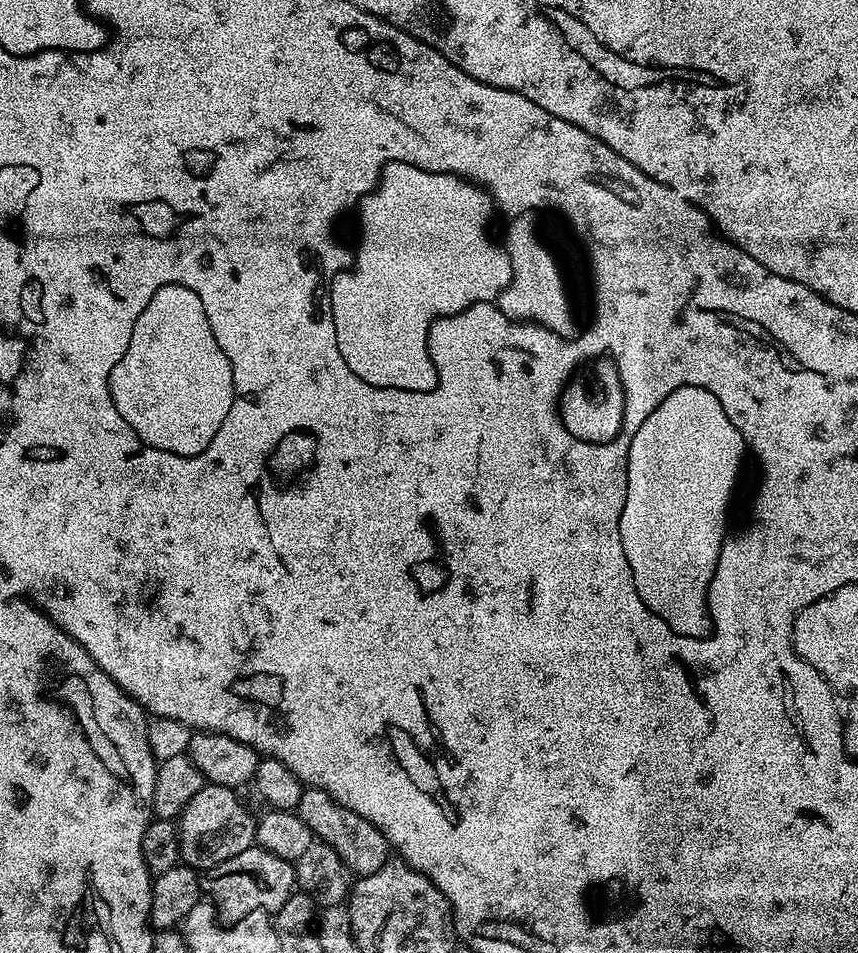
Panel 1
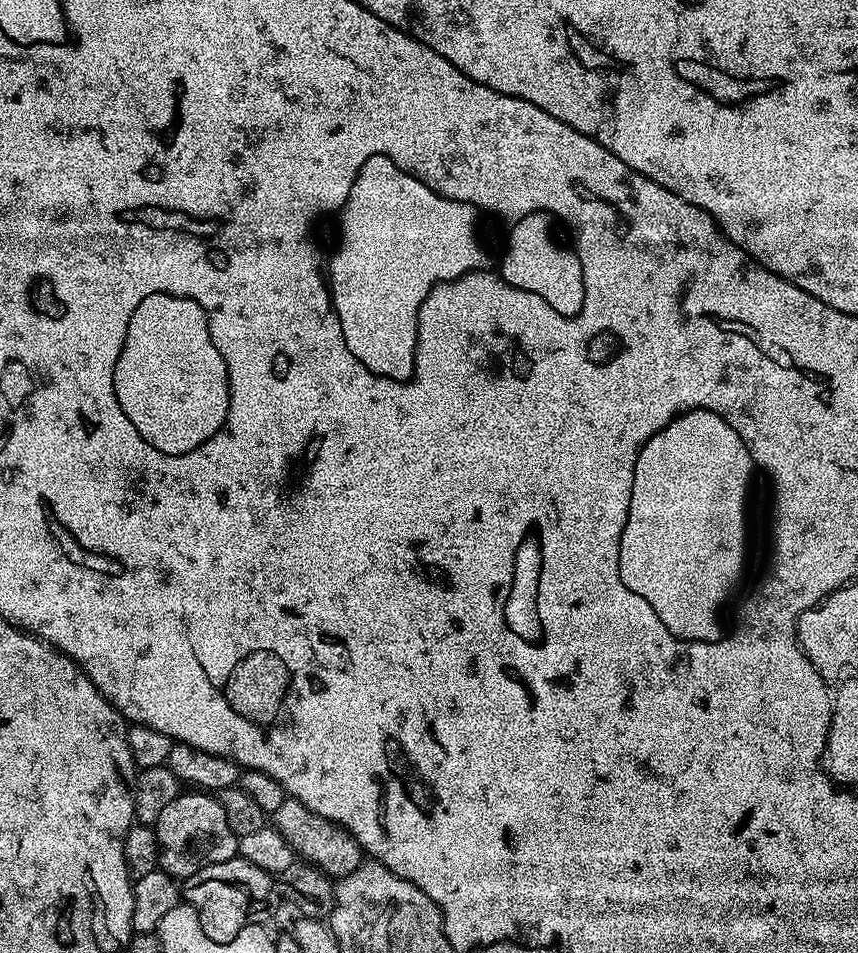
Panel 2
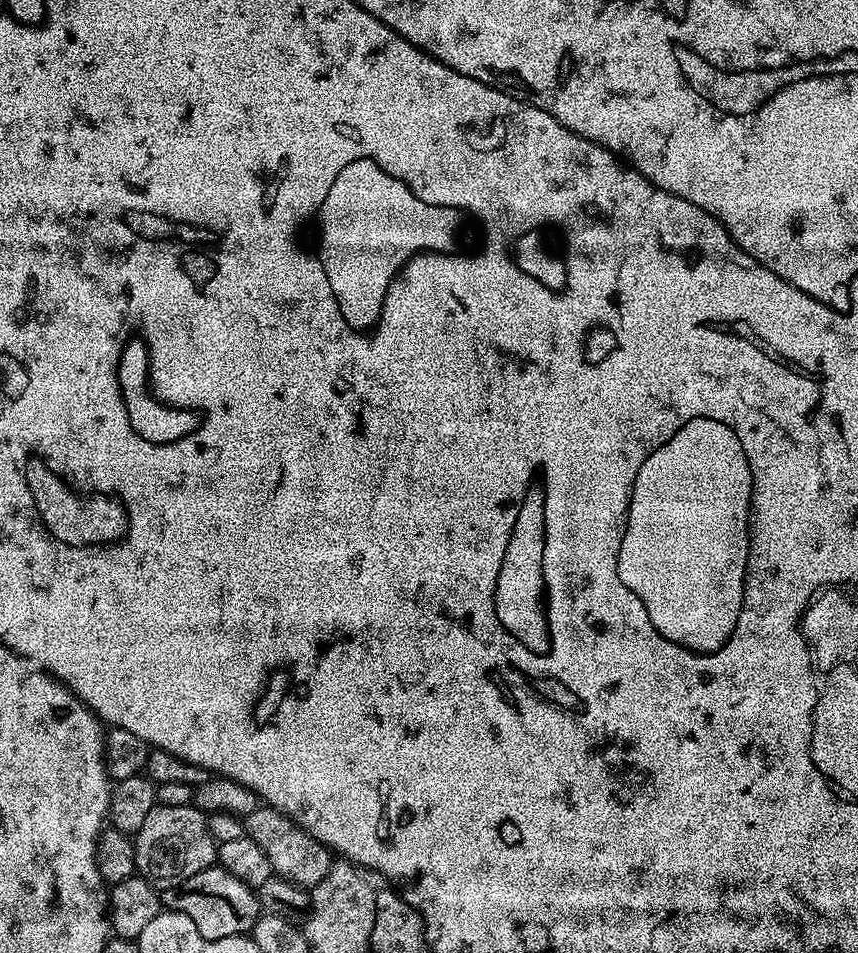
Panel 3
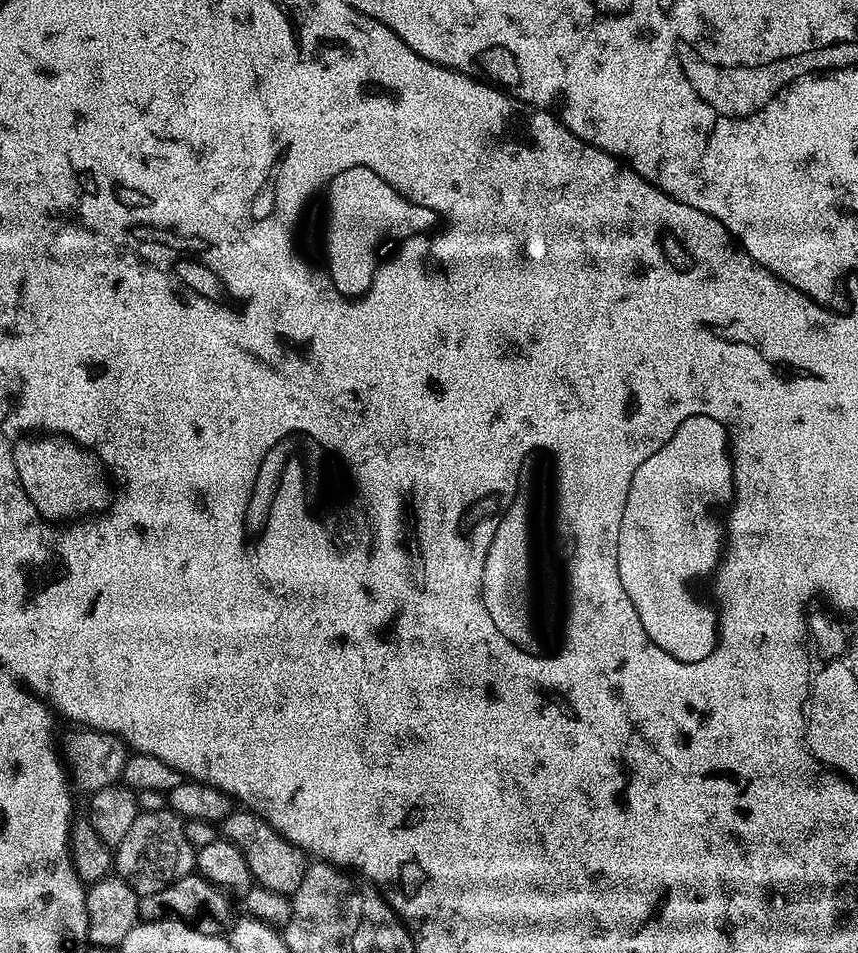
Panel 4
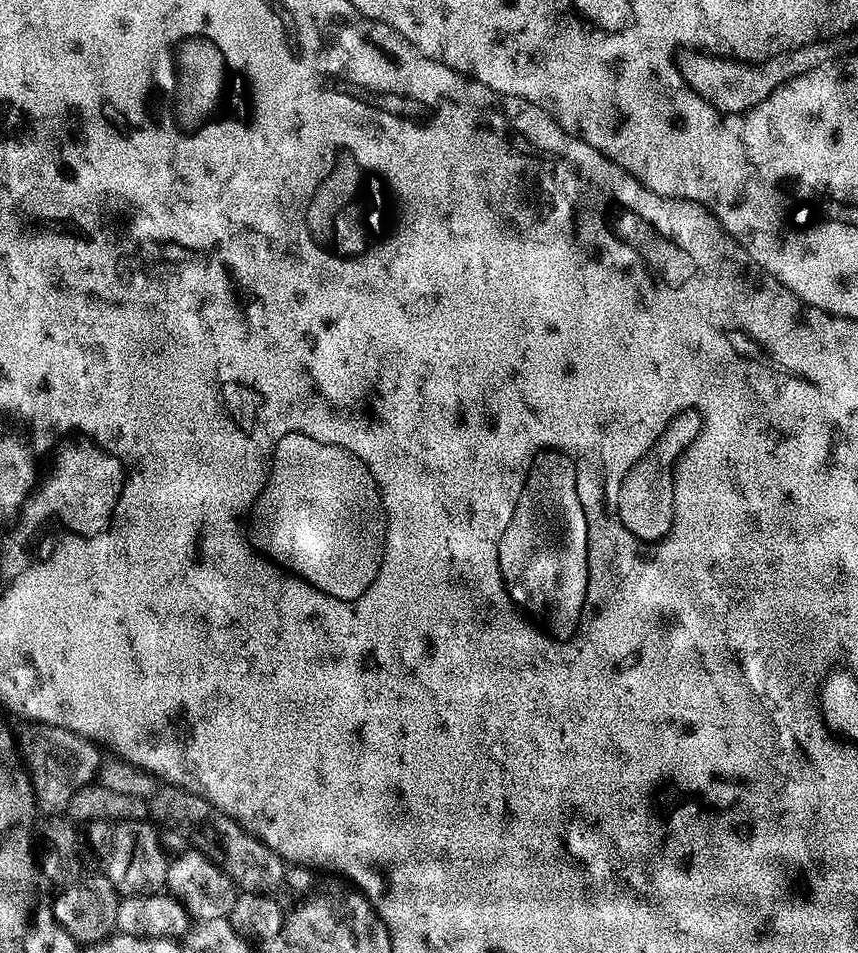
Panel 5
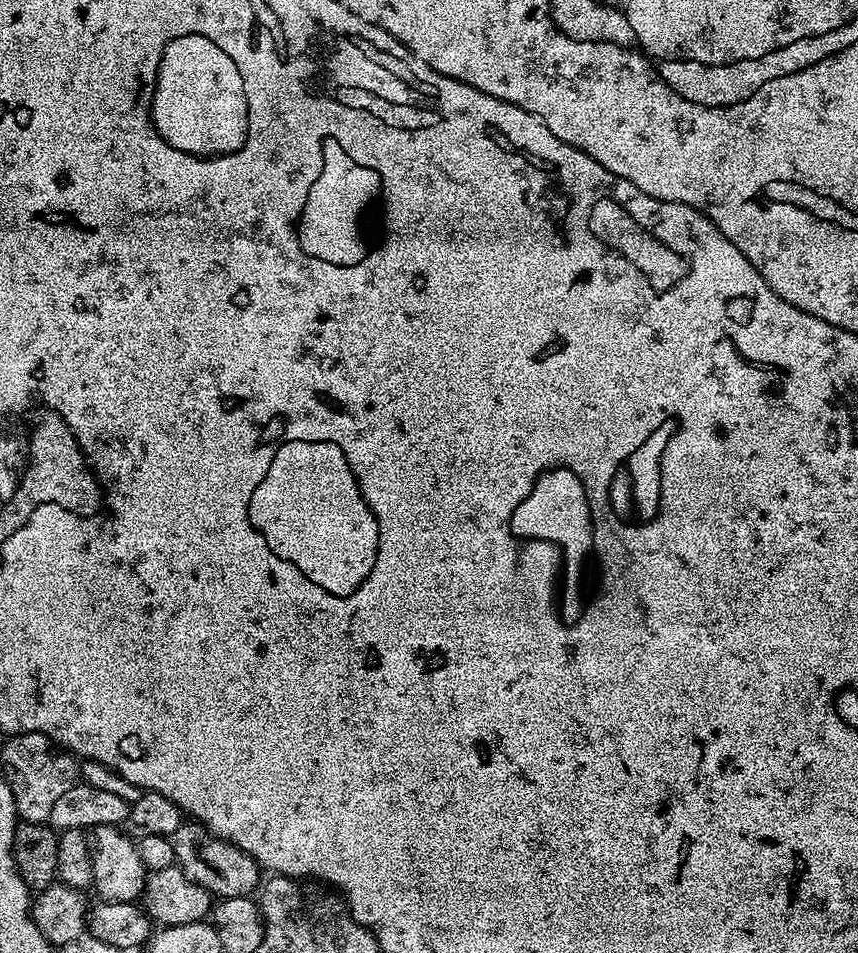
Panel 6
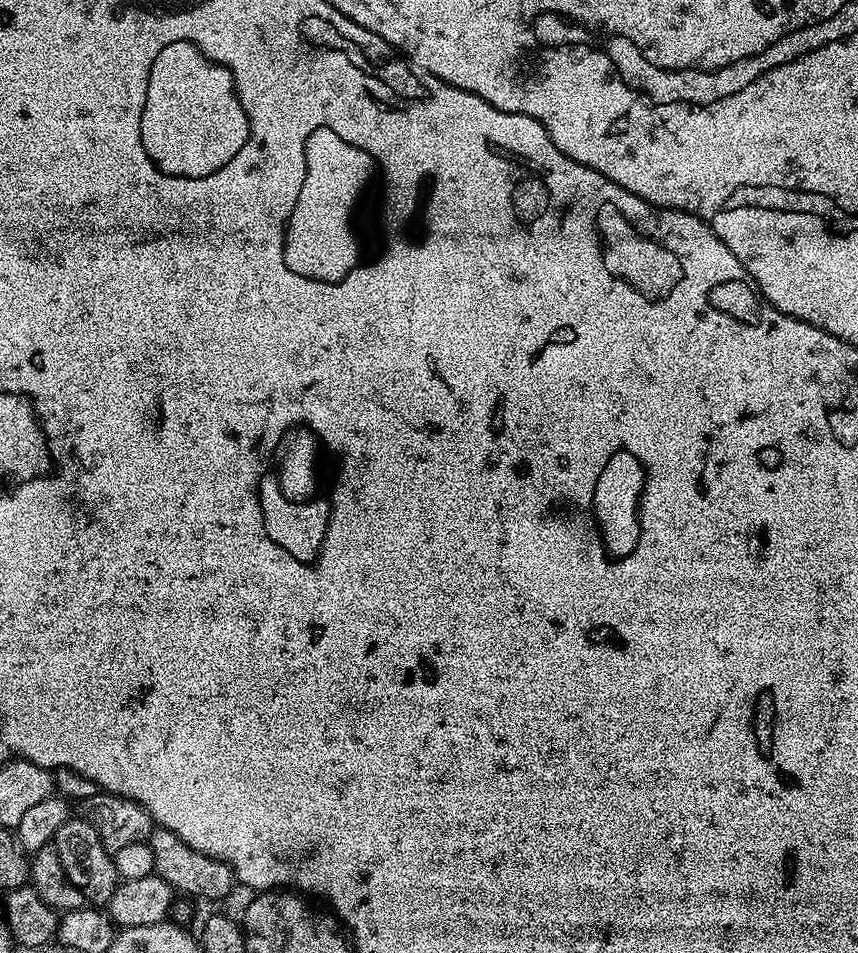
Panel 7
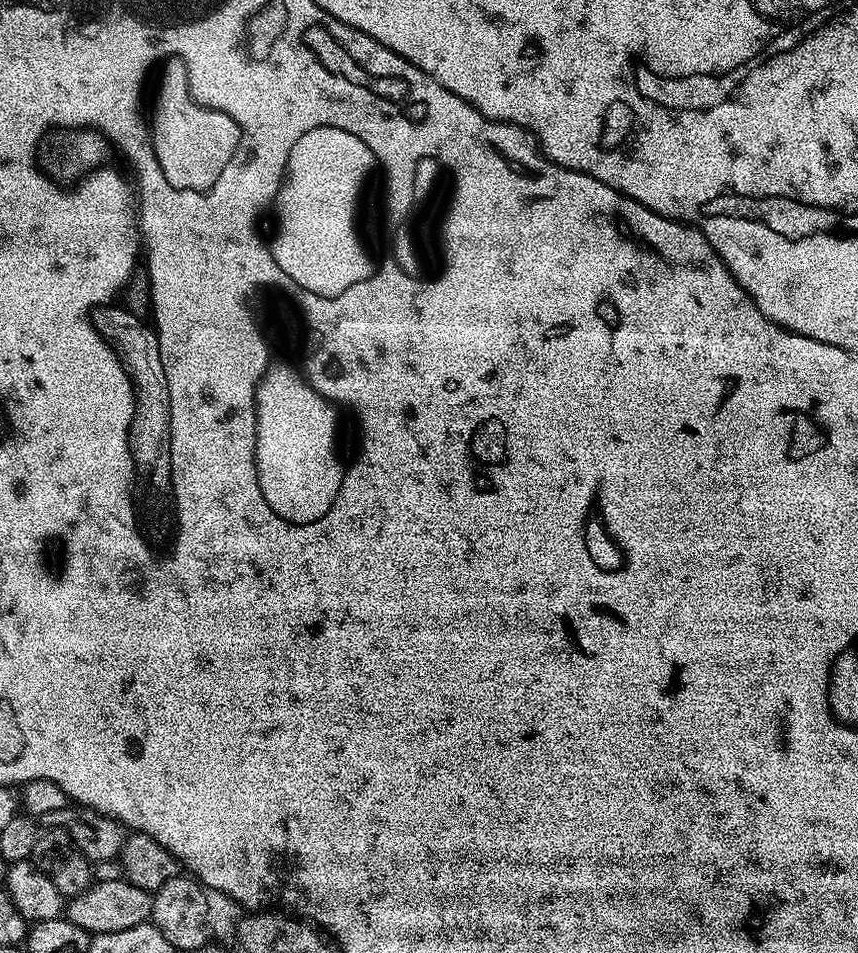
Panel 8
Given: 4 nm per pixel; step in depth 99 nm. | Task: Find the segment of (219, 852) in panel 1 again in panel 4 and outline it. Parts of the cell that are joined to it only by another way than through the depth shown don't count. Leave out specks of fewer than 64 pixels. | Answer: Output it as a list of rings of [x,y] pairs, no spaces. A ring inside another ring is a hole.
[[[169,807],[153,813],[141,811],[129,832],[119,837],[114,848],[114,868],[137,896],[166,890],[166,886],[178,882],[182,877],[193,875],[197,849],[186,838],[184,823]]]

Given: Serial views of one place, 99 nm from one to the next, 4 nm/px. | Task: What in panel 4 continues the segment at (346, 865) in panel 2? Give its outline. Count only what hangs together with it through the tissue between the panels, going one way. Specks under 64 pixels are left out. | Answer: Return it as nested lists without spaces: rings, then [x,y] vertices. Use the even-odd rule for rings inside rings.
[[[247,810],[232,811],[222,821],[222,836],[242,852],[242,858],[246,858],[246,866],[250,866],[252,879],[259,887],[274,890],[286,897],[291,897],[300,888],[306,874],[305,853],[295,848],[290,841],[281,838],[261,816]]]

